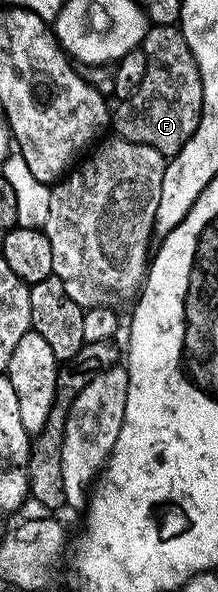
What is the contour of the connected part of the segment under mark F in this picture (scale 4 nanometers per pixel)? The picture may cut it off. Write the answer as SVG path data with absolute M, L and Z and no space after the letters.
M149 26L142 50L146 53L146 77L142 77L142 85L138 85L133 95L115 104L111 126L114 131L116 127L119 138L150 145L150 149L158 149L158 153L171 157L190 141L200 124L202 77L179 26Z

